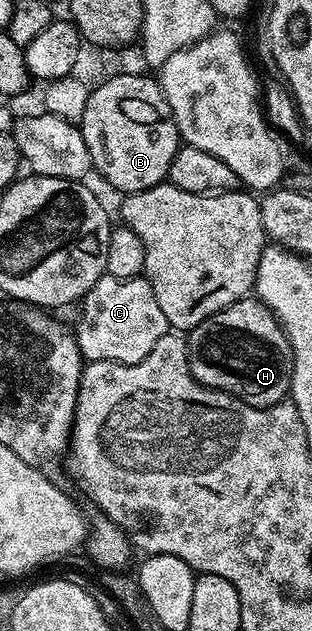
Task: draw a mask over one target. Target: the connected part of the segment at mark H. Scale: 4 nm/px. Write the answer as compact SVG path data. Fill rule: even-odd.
M248 295L234 301L229 307L209 315L196 329L186 334L187 358L189 371L193 379L197 379L205 387L240 397L258 409L284 400L290 394L293 379L293 351L281 323L273 315L273 311L266 303L254 295Z

